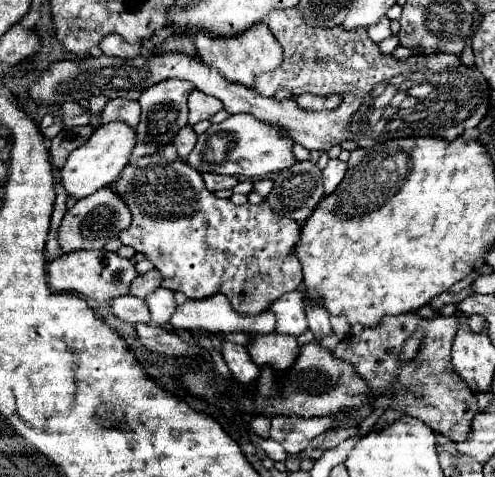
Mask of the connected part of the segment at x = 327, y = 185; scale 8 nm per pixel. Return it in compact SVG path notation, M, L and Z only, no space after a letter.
M329 159L327 167L323 169L323 189L325 189L323 195L325 197L337 189L341 179L345 177L345 171L347 171L347 163L343 163L339 159Z

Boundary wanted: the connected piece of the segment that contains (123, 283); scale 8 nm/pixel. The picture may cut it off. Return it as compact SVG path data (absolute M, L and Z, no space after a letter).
M104 249L94 251L75 251L71 255L61 255L49 263L49 285L59 293L81 293L95 299L97 303L107 303L115 297L127 295L131 281L137 277L135 267L129 259L121 259L116 252Z

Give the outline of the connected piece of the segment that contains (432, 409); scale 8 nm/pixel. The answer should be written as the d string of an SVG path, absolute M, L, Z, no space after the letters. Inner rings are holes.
M407 313L407 315L399 315L395 319L383 319L383 327L363 327L359 335L349 335L349 337L357 337L357 339L343 339L333 355L337 355L339 359L351 363L361 375L363 379L367 381L367 385L371 387L373 391L373 397L369 399L371 403L385 391L385 389L393 389L395 395L393 395L393 403L401 409L407 411L407 415L411 417L419 417L421 421L425 421L433 431L449 437L451 441L459 441L459 439L467 439L467 431L471 431L471 419L475 417L475 413L479 411L477 407L477 399L475 395L471 393L471 389L467 387L467 383L453 371L451 367L451 343L455 339L455 331L459 327L459 319L457 317L437 317L437 319L423 319L415 313ZM417 325L423 325L423 345L417 353L417 357L405 365L399 365L397 357L399 357L399 351L405 343L405 339L417 329Z

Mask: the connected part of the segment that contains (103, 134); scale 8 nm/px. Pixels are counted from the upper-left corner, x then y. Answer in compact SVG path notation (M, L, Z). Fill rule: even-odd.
M111 121L111 123L97 127L93 131L91 139L87 139L87 143L83 143L83 147L75 149L69 155L65 167L59 171L59 177L61 177L69 197L83 199L83 197L89 197L91 193L99 191L101 187L111 185L119 177L123 167L129 163L133 147L135 147L135 129L129 127L127 123Z

